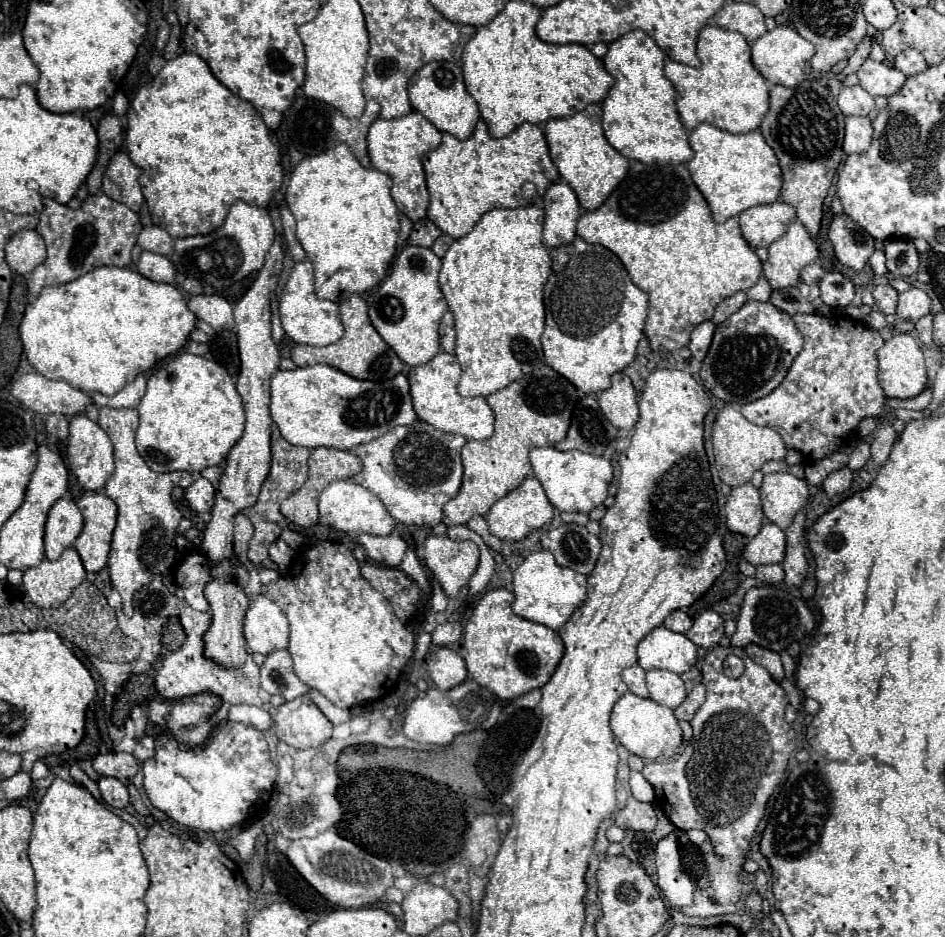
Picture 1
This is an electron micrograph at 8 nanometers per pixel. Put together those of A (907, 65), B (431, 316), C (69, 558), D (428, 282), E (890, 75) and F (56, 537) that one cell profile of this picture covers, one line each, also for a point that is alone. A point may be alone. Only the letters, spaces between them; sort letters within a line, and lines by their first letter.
A
B D
C
E
F

